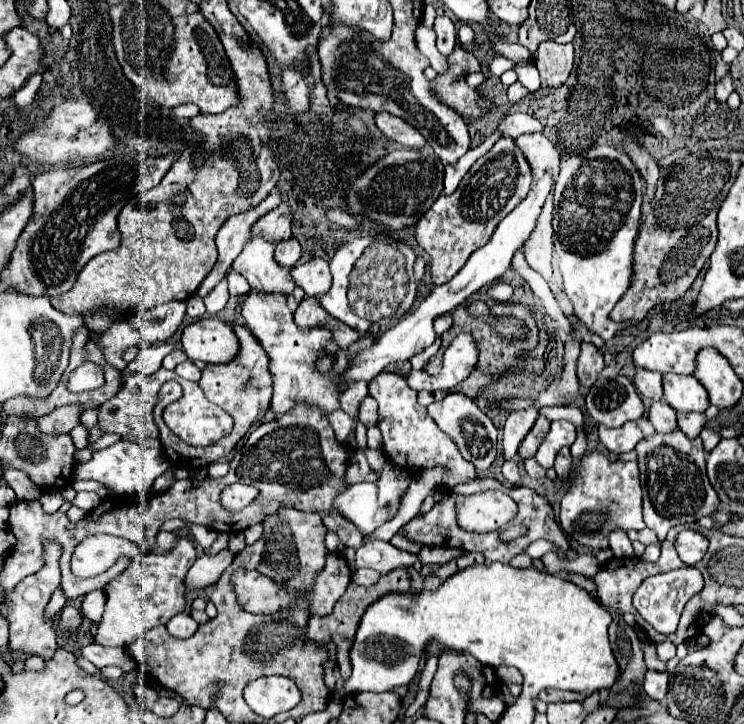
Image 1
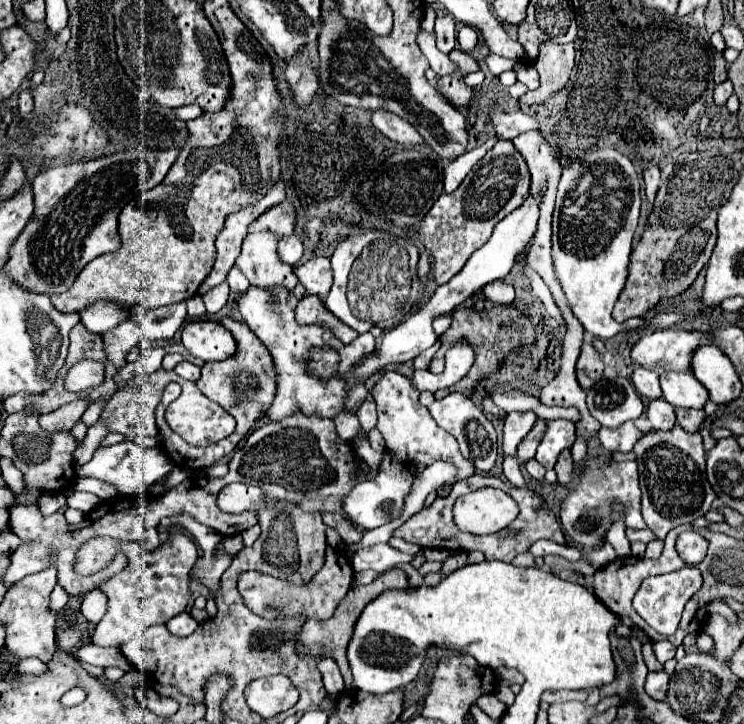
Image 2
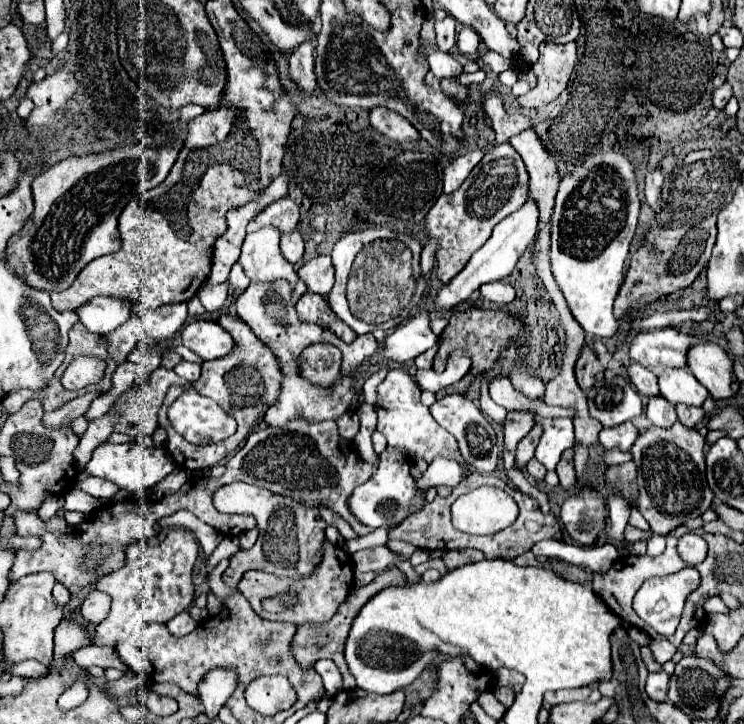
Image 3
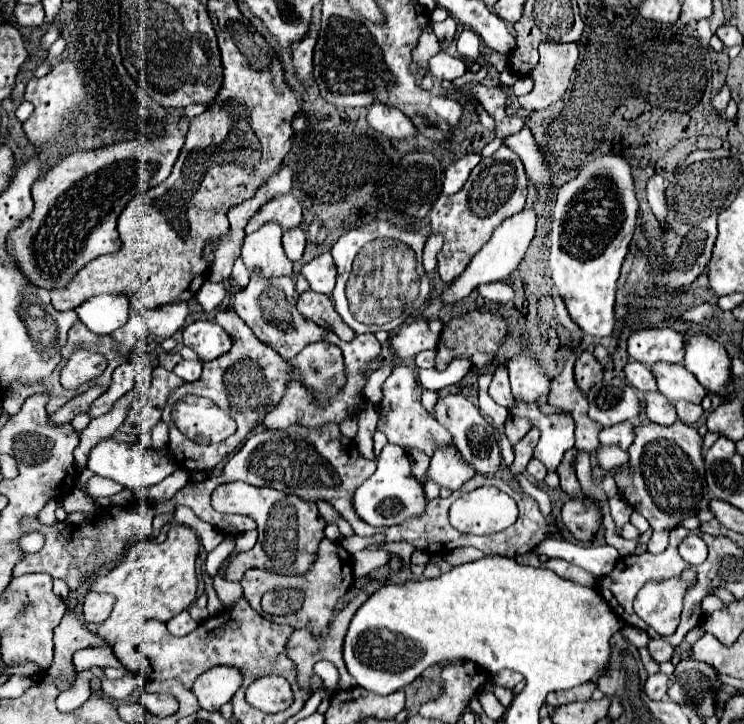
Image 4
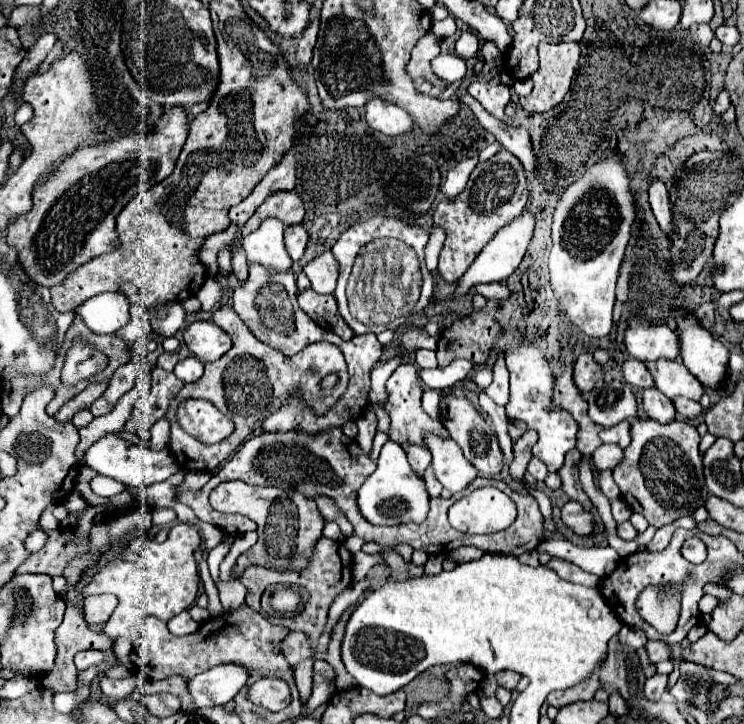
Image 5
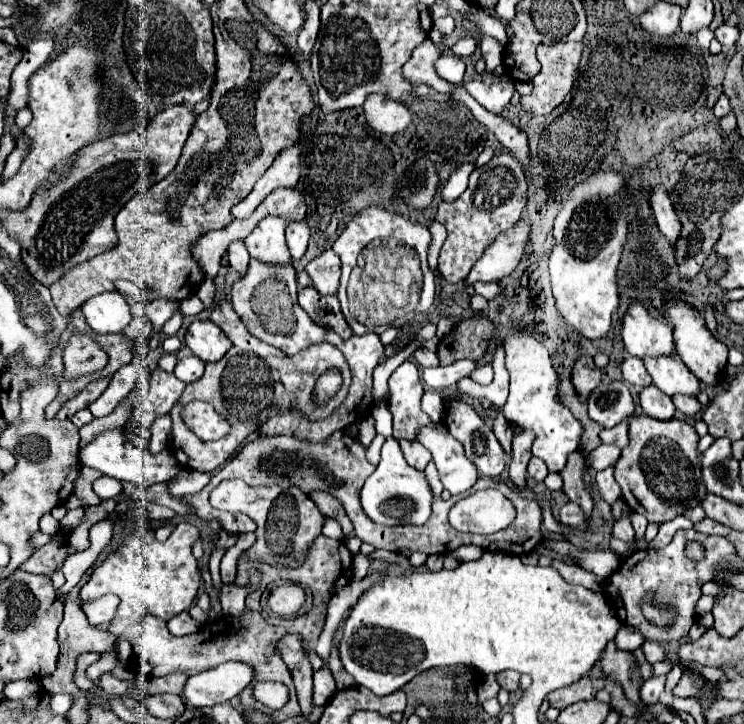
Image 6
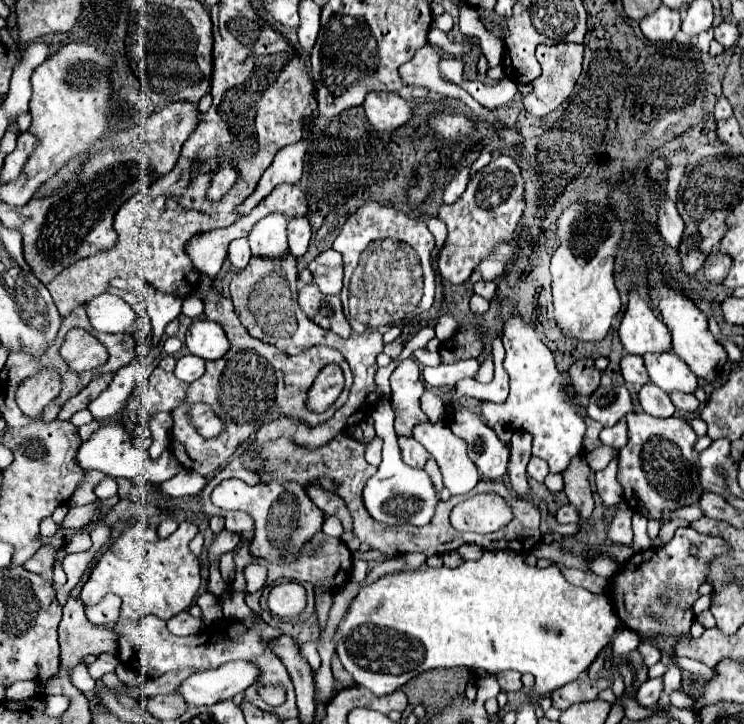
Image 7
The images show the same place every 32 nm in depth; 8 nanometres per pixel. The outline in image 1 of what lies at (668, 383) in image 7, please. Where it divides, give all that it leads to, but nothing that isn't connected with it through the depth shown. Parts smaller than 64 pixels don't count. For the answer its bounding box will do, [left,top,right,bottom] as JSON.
[662,374,708,412]

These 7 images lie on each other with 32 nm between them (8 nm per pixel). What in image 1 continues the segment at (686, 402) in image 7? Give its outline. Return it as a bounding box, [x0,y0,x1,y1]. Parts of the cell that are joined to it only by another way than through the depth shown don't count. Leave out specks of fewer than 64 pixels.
[678,412,706,436]

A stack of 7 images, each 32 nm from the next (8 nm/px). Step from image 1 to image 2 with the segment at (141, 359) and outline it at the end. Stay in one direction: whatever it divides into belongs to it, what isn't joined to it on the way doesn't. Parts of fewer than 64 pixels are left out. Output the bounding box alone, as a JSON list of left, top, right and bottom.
[138,344,205,374]

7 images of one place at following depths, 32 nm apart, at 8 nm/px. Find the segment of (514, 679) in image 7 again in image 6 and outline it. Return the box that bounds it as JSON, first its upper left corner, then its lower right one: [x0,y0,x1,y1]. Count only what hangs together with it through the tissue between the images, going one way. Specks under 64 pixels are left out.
[496,670,520,692]

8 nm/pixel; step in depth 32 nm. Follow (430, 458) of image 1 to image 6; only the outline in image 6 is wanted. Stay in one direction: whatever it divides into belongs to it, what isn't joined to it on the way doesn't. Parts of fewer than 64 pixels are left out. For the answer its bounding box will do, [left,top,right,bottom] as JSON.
[388,360,434,440]

